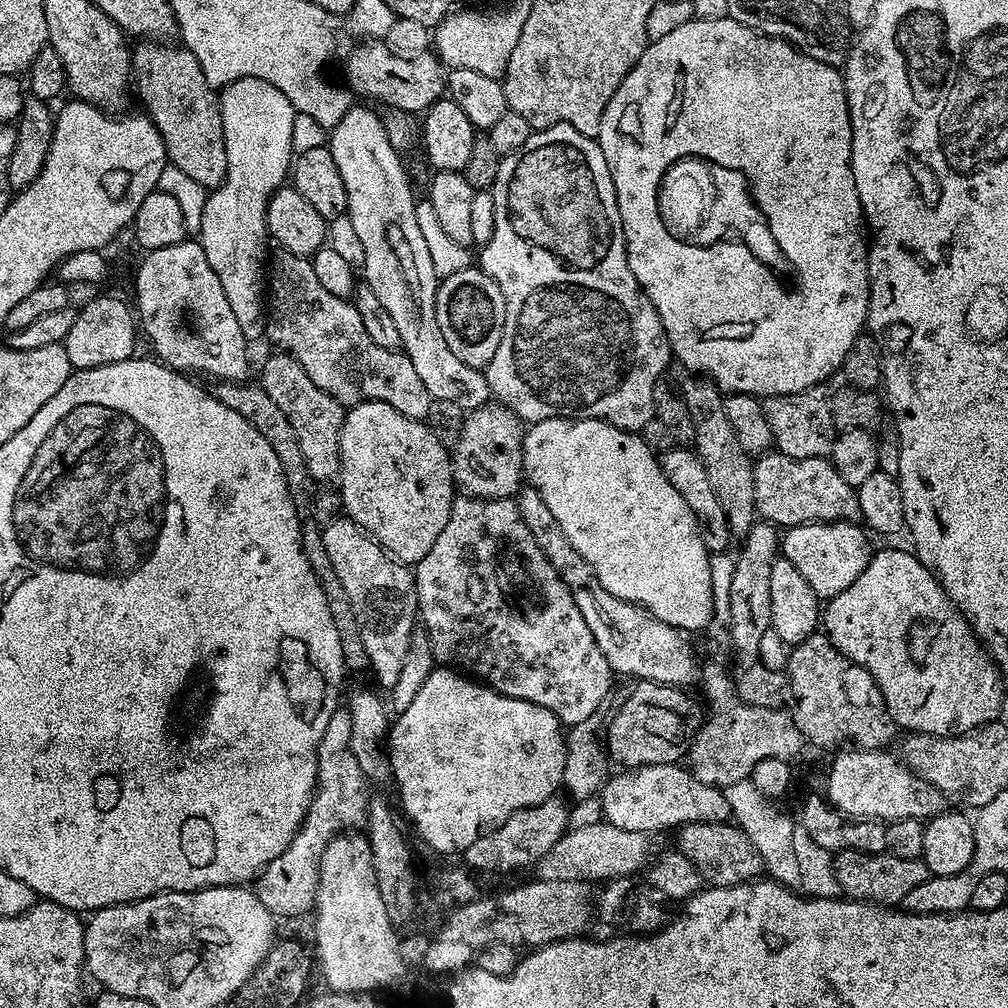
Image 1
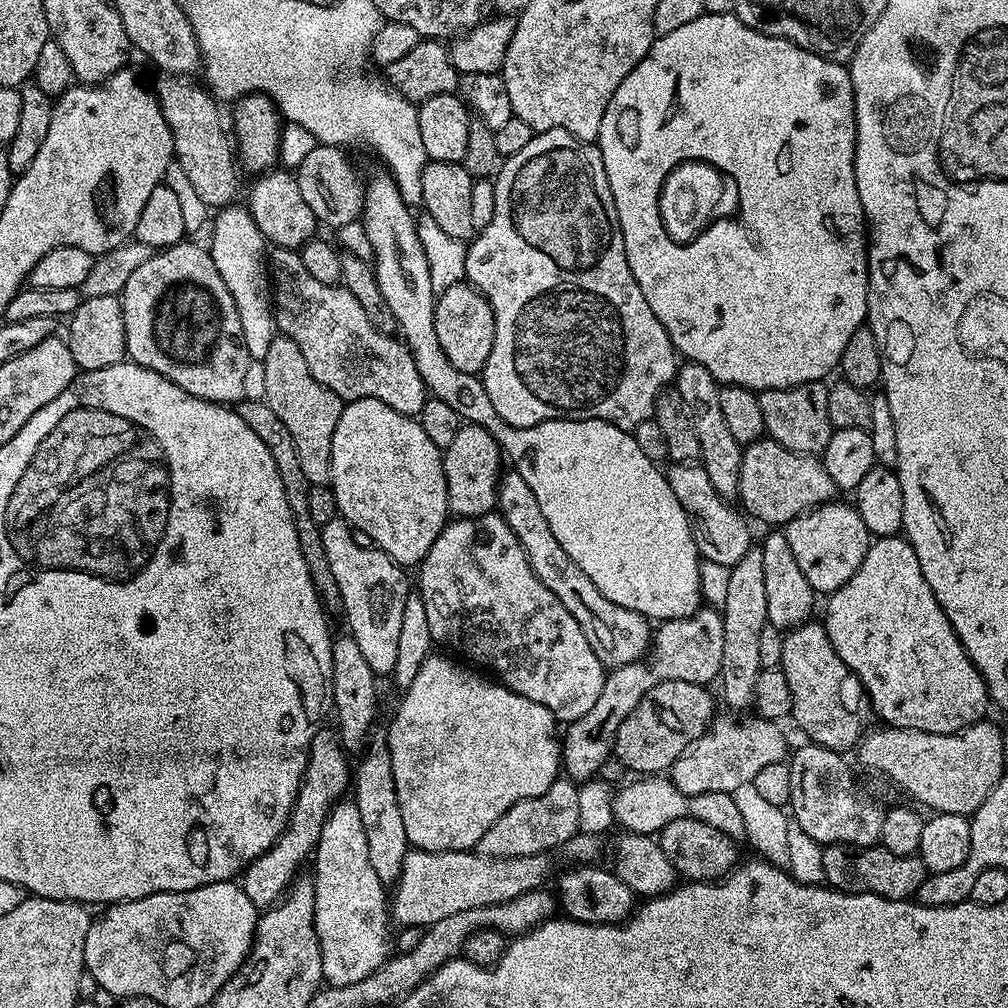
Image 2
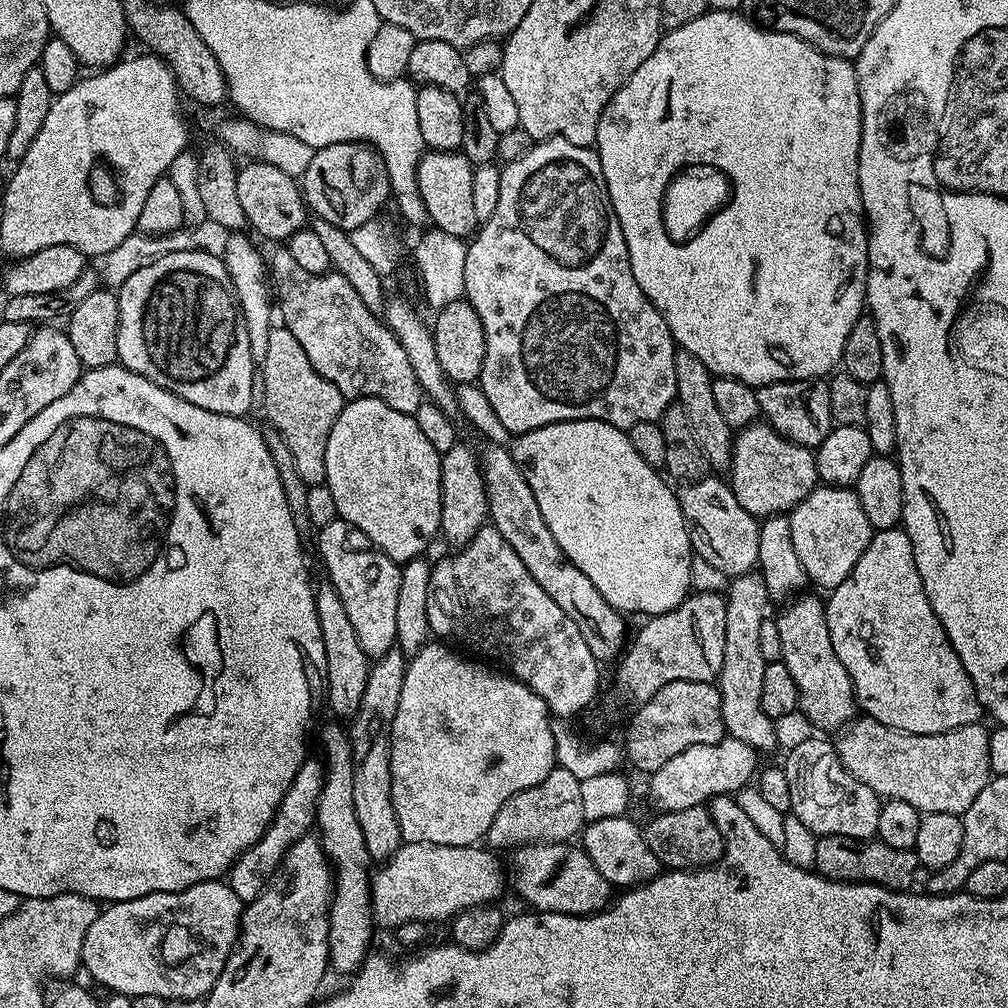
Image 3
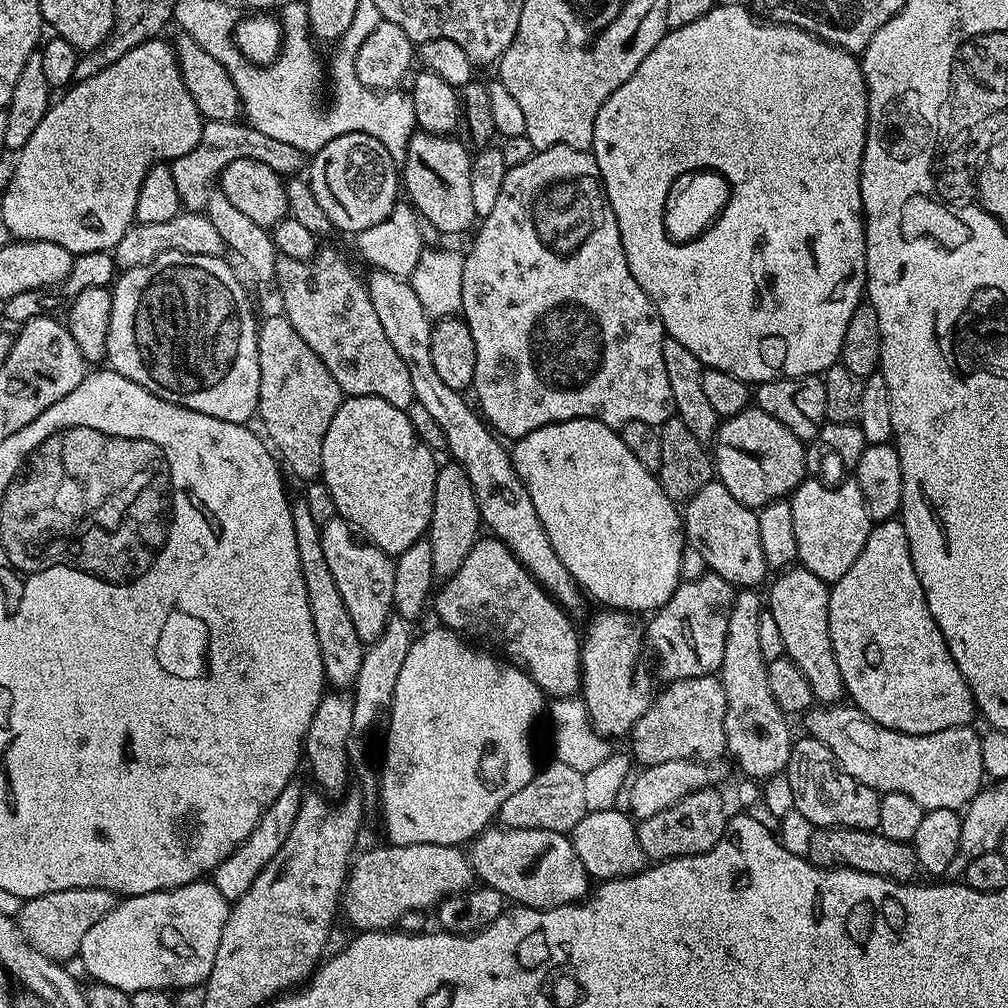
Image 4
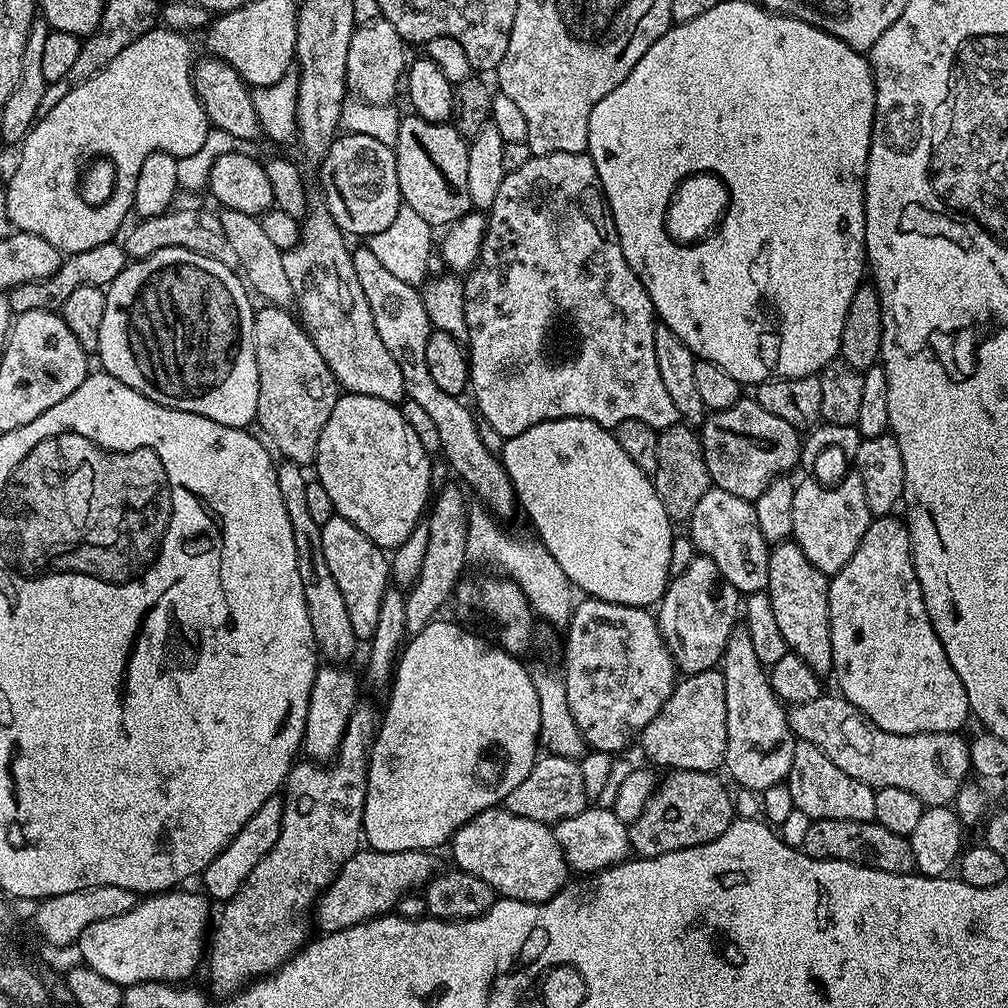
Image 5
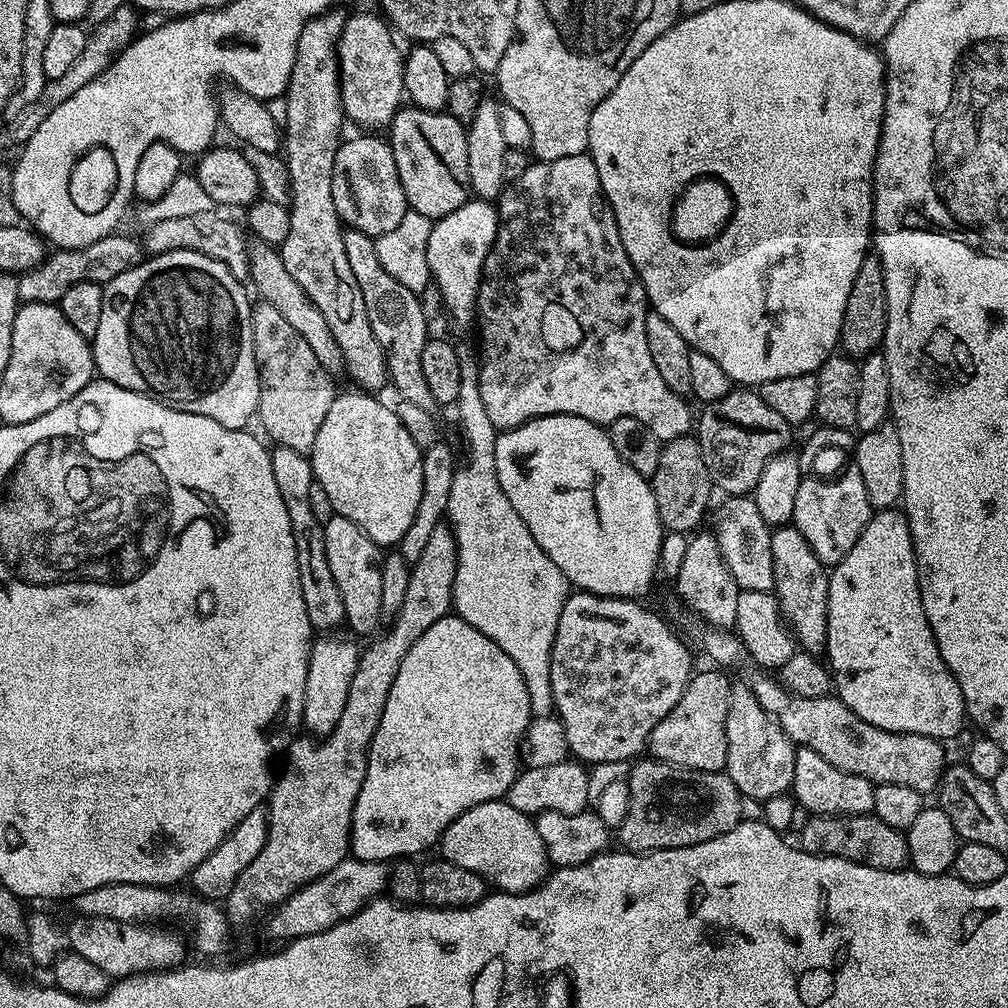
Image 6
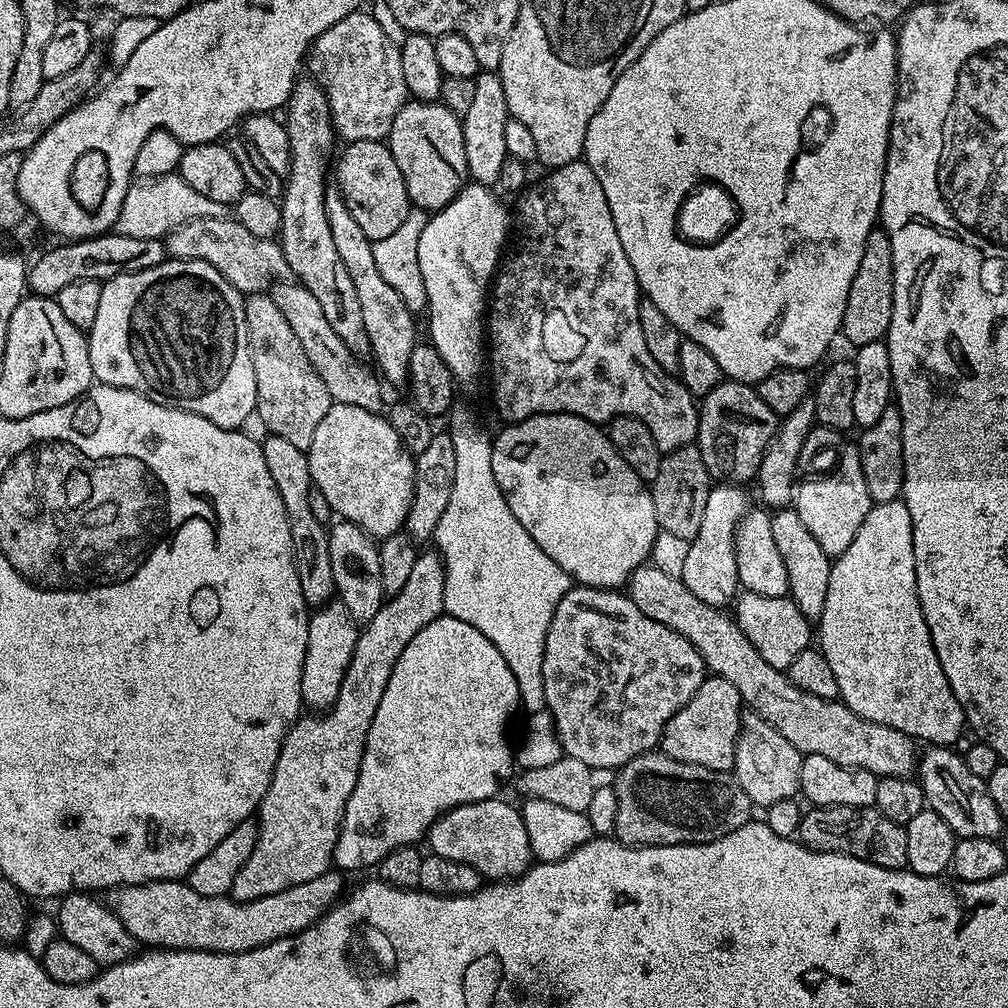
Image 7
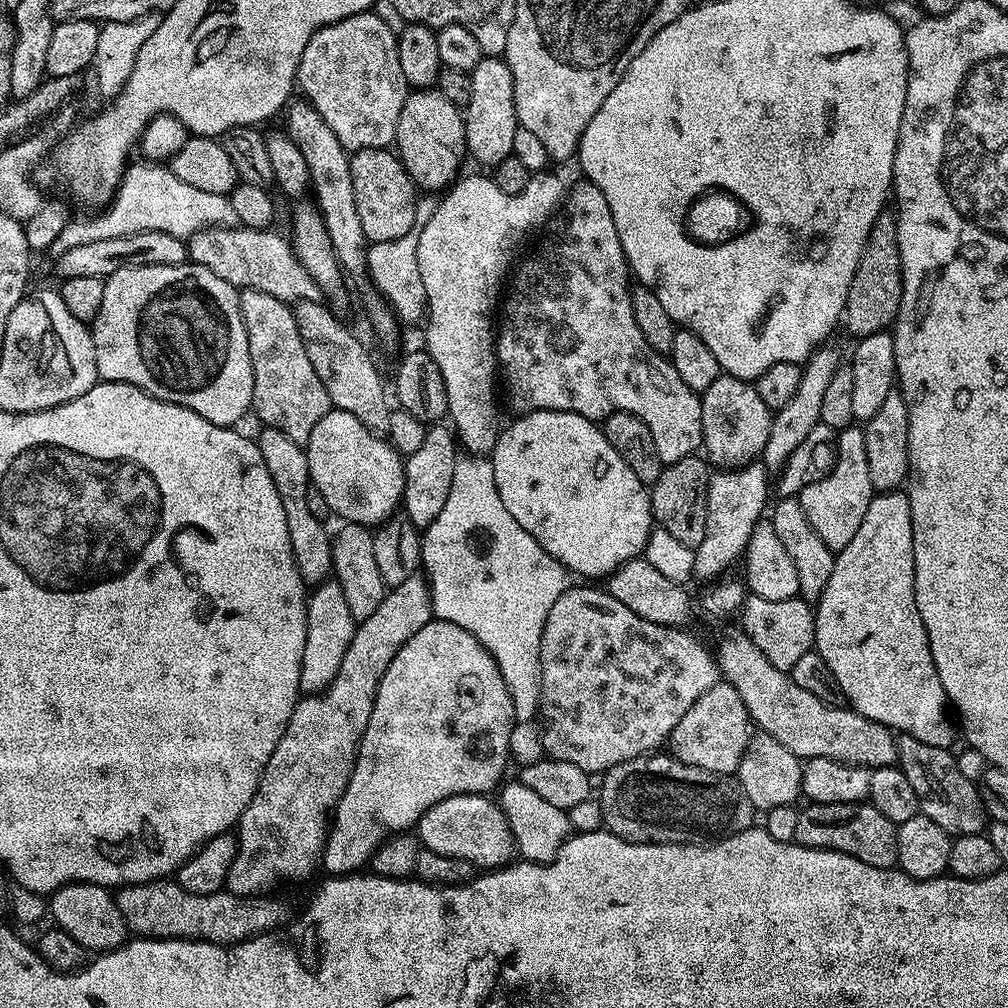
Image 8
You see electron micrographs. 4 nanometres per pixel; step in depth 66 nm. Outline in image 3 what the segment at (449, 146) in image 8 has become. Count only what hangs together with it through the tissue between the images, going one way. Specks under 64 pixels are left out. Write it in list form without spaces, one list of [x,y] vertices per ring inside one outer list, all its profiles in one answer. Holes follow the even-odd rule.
[[[425,151],[418,162],[418,190],[432,224],[438,231],[446,234],[468,238],[477,231],[478,222],[474,218],[474,174],[472,165],[464,153]]]

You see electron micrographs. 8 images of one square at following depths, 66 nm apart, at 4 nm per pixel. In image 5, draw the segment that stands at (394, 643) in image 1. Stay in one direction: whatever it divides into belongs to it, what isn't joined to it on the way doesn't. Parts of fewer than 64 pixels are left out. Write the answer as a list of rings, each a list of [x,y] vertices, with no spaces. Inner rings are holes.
[[[332,516],[330,522],[320,525],[322,530],[322,554],[326,554],[326,562],[330,566],[330,574],[334,574],[334,582],[338,582],[338,590],[342,590],[342,599],[346,602],[346,610],[350,617],[350,626],[354,626],[357,641],[371,641],[374,629],[378,627],[378,610],[382,607],[382,596],[390,587],[390,560],[385,549],[379,548],[358,526],[346,522],[346,518]]]

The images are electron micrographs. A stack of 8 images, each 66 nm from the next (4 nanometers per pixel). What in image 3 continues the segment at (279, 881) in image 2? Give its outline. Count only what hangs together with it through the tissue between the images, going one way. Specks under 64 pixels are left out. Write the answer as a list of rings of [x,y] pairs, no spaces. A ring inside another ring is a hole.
[[[305,759],[298,774],[294,774],[294,782],[290,782],[286,794],[274,814],[272,825],[264,831],[262,838],[258,838],[258,842],[254,842],[254,846],[247,848],[234,861],[226,873],[228,888],[234,890],[234,894],[241,902],[258,898],[258,894],[268,883],[268,877],[276,871],[276,867],[282,862],[282,858],[290,850],[290,846],[303,836],[309,835],[310,829],[316,823],[316,803],[323,785],[323,763],[319,759]]]

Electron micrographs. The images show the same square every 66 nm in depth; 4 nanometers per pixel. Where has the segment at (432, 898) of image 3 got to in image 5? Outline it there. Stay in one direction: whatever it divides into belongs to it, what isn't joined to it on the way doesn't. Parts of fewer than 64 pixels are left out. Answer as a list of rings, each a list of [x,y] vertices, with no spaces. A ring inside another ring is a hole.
[[[361,850],[353,854],[342,865],[340,873],[332,880],[332,885],[323,892],[314,905],[314,924],[321,928],[321,933],[331,934],[334,932],[346,932],[350,926],[369,923],[376,916],[389,915],[397,907],[401,898],[409,893],[415,893],[423,889],[424,885],[436,875],[438,865],[431,851],[415,852],[374,852]]]

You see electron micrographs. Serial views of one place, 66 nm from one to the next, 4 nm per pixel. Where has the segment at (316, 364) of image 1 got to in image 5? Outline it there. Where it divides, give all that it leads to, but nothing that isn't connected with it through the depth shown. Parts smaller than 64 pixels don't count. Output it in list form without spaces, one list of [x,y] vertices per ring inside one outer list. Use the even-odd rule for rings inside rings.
[[[315,208],[305,215],[301,223],[300,241],[283,252],[282,258],[286,278],[290,278],[298,319],[345,393],[382,398],[399,405],[406,396],[402,372],[374,326],[370,302],[366,302],[362,282],[358,282],[358,274],[354,274],[349,241],[327,208]]]

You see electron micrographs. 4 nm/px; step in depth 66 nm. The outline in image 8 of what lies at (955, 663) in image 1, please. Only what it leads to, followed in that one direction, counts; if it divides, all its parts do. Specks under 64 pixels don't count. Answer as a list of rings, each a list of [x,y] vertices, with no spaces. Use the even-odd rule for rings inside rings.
[[[900,490],[873,495],[862,526],[858,526],[854,539],[835,557],[830,582],[826,582],[826,590],[814,604],[814,650],[826,658],[826,666],[838,678],[841,697],[858,714],[884,724],[893,733],[913,736],[918,742],[926,742],[926,746],[950,747],[958,736],[958,728],[942,678],[938,678],[934,666],[934,654],[930,654],[918,602],[914,602],[914,534],[907,495]]]

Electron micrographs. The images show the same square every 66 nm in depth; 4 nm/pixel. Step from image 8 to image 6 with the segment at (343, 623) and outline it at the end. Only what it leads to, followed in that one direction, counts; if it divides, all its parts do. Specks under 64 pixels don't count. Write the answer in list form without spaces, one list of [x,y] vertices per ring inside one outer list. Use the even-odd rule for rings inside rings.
[[[320,634],[312,641],[308,669],[306,670],[306,694],[302,706],[303,727],[309,728],[316,738],[329,736],[338,726],[338,718],[342,718],[342,710],[346,710],[346,698],[350,698],[350,682],[354,682],[354,674],[358,670],[361,649],[356,648],[357,641],[351,635]]]

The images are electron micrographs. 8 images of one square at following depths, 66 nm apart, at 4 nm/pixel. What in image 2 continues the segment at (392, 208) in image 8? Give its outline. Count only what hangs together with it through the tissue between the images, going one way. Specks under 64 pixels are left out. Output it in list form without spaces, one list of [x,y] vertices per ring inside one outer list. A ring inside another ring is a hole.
[[[317,143],[316,148],[306,155],[294,172],[298,190],[302,190],[302,198],[306,198],[310,210],[314,210],[317,221],[321,225],[329,224],[332,230],[360,220],[364,210],[365,181],[360,181],[355,166],[348,161],[344,152],[347,151],[335,144]]]

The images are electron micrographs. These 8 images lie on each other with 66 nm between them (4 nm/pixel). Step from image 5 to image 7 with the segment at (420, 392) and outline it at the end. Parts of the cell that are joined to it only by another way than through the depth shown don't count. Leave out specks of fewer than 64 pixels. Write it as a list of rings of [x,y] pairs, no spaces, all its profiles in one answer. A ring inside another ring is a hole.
[[[328,186],[324,189],[324,205],[326,218],[330,222],[330,235],[334,238],[334,246],[346,266],[346,274],[350,274],[350,282],[354,282],[354,290],[358,293],[358,306],[362,306],[362,323],[366,326],[370,356],[376,359],[375,367],[385,381],[388,380],[396,388],[403,389],[408,383],[408,367],[410,354],[414,354],[418,337],[416,337],[417,317],[398,298],[398,292],[382,274],[378,274],[378,266],[374,263],[374,243],[354,222],[354,214],[350,214],[350,206],[342,198],[339,188]]]

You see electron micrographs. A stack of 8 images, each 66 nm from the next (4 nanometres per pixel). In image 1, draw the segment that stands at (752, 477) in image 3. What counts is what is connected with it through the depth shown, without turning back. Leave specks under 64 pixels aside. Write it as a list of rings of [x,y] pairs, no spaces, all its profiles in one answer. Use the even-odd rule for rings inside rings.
[[[769,450],[753,463],[754,502],[761,521],[787,530],[799,524],[832,524],[836,520],[860,520],[856,489],[851,488],[828,458],[790,458]]]

